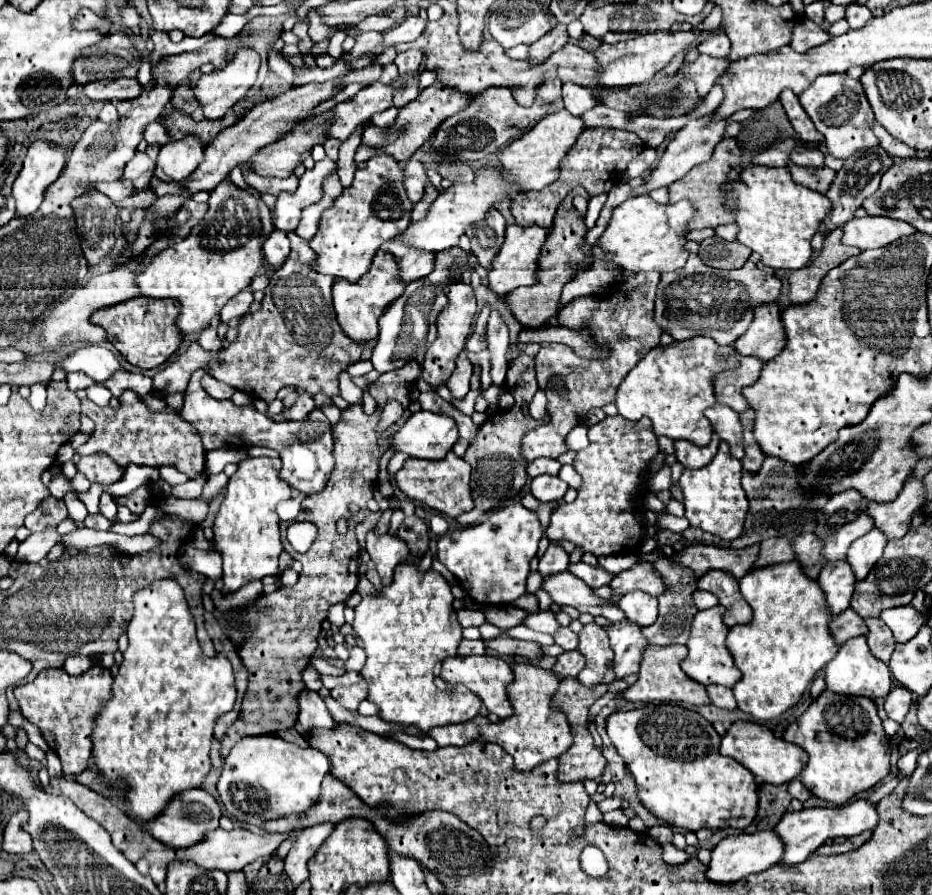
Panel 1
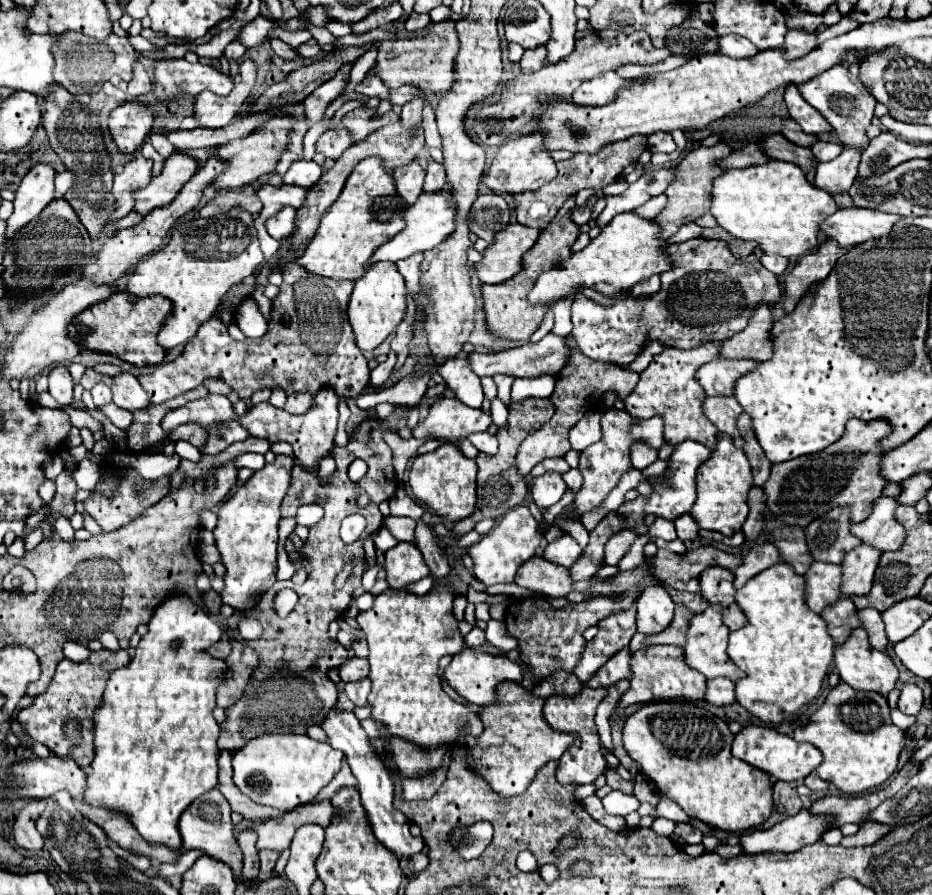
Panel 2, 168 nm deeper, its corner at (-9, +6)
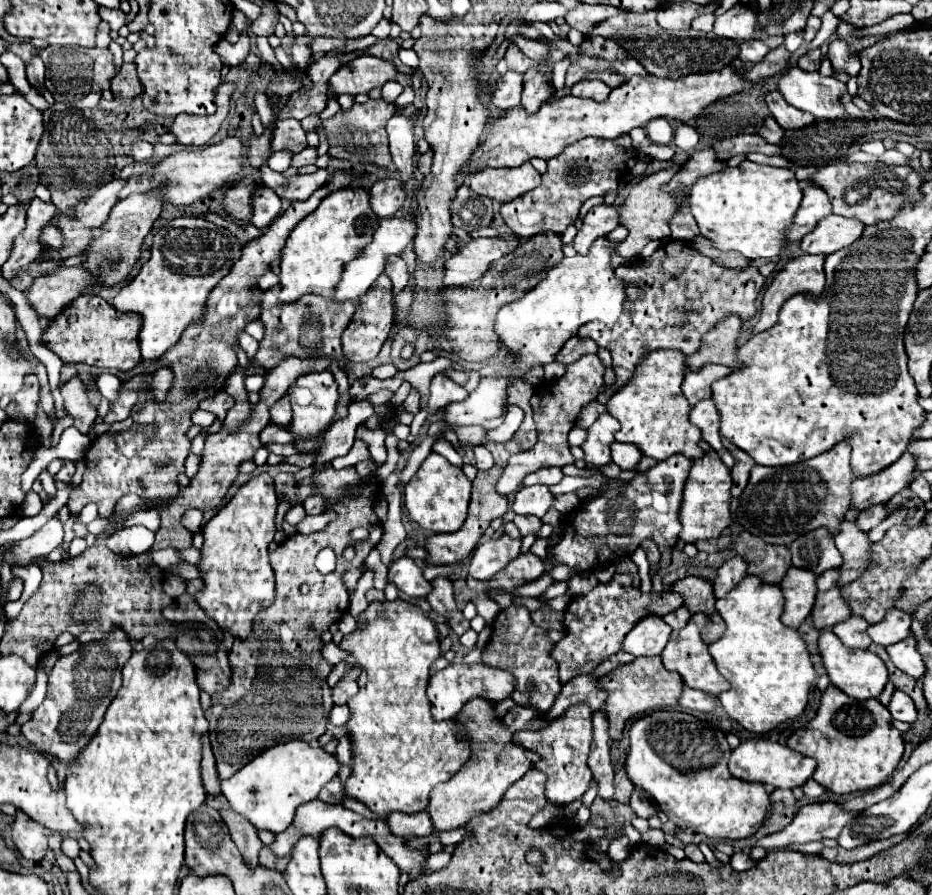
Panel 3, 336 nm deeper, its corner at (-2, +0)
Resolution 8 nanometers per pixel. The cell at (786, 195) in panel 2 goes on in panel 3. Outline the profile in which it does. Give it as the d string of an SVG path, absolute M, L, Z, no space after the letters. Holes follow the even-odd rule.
M745 159L739 167L699 177L693 185L693 203L689 191L689 209L701 235L711 239L717 249L739 251L747 259L775 261L787 245L785 231L791 227L801 199L803 187L793 169L759 165Z

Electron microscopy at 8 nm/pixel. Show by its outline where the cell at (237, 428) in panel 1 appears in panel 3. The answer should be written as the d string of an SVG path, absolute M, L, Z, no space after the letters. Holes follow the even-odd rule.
M321 371L321 373L309 373L301 375L291 387L289 387L289 399L293 405L293 419L289 425L275 425L269 423L261 431L261 443L289 443L289 445L299 445L301 441L311 441L317 439L323 431L329 429L333 417L335 417L335 407L337 407L337 383L331 371Z

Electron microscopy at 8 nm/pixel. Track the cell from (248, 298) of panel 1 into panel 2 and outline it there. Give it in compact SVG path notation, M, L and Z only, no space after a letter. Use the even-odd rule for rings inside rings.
M248 299L240 305L240 309L236 313L236 325L240 327L240 331L246 337L262 337L268 327L268 323L262 317L262 313L258 311L254 299Z

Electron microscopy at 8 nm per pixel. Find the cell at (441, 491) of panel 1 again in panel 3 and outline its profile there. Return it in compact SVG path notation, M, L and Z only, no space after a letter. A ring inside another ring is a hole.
M431 453L419 467L419 471L405 485L405 509L411 519L417 521L423 529L433 533L453 533L467 519L467 507L471 497L471 481L465 473L451 465L445 457Z

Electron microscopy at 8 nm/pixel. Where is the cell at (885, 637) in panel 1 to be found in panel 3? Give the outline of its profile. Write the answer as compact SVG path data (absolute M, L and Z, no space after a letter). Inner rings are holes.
M851 615L847 621L833 625L833 633L843 641L843 645L851 647L851 649L869 649L871 645L871 637L867 633L869 623L863 617Z

